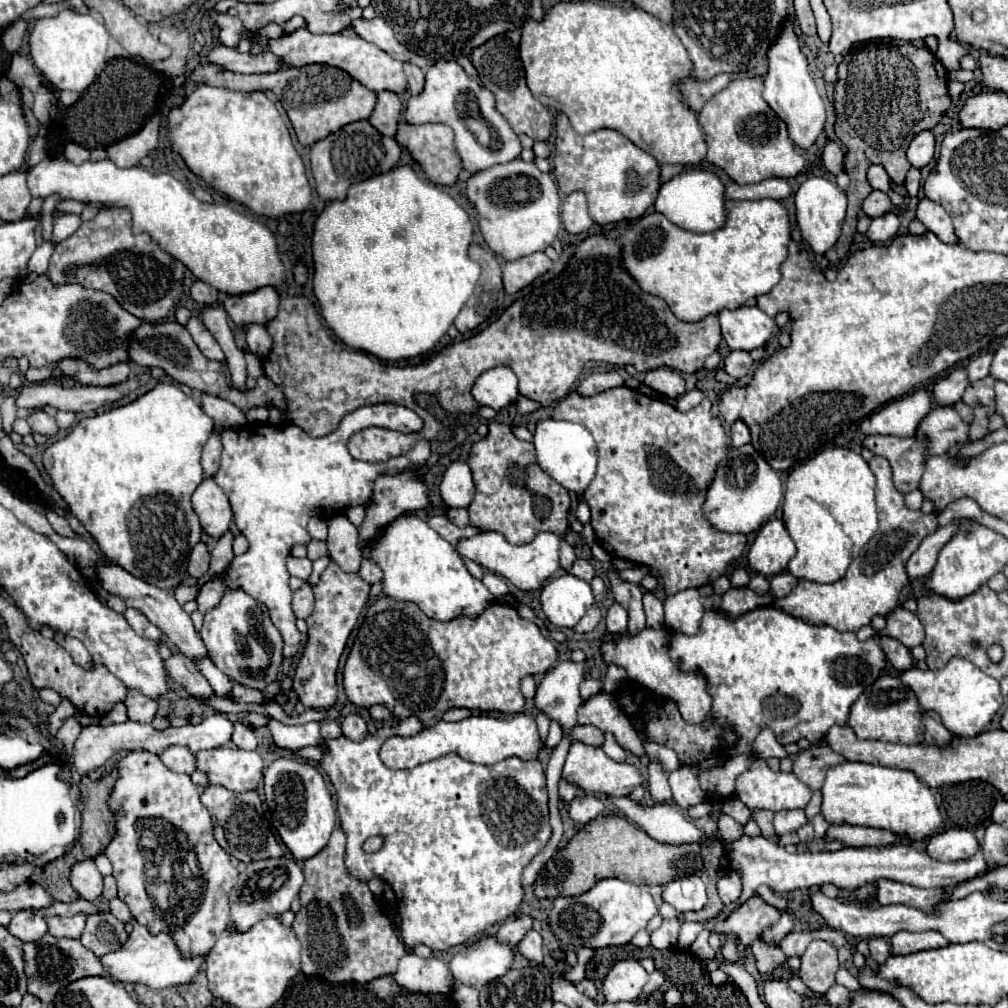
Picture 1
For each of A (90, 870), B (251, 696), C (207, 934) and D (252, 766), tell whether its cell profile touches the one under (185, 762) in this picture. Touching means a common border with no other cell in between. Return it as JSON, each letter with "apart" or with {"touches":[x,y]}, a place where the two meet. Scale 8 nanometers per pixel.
{"A":"apart","B":"apart","C":{"touches":[171,769]},"D":{"touches":[195,760]}}

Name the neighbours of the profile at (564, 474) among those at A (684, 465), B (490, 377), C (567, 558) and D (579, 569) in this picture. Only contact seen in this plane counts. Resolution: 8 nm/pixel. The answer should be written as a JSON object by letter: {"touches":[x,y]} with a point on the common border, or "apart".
{"A":{"touches":[595,445]},"B":"apart","C":"apart","D":"apart"}

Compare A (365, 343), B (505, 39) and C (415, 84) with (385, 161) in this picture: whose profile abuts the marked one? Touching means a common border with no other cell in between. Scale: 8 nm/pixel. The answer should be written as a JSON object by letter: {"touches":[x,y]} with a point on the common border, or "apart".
{"A":{"touches":[360,181]},"B":"apart","C":"apart"}

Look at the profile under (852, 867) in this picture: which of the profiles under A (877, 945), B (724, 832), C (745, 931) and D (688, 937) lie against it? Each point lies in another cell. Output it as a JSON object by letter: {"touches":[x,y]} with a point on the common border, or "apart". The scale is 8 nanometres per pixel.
{"A":"apart","B":{"touches":[735,840]},"C":{"touches":[738,907]},"D":{"touches":[697,936]}}

